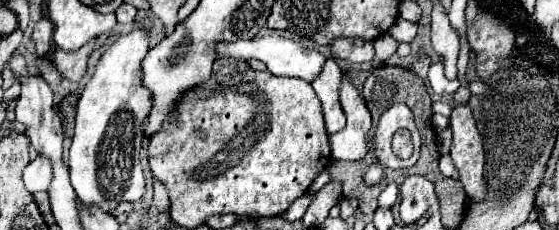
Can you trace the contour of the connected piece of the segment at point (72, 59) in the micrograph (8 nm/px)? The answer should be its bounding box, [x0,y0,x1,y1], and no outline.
[61,45,89,81]

